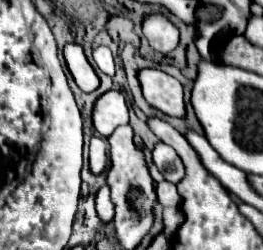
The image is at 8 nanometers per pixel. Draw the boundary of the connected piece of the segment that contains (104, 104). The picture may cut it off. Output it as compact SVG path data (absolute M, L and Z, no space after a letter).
M115 89L103 93L93 105L93 125L97 133L107 137L123 123L129 123L129 111L123 93Z

